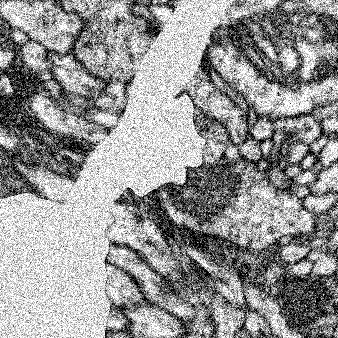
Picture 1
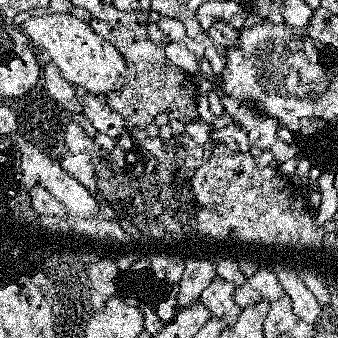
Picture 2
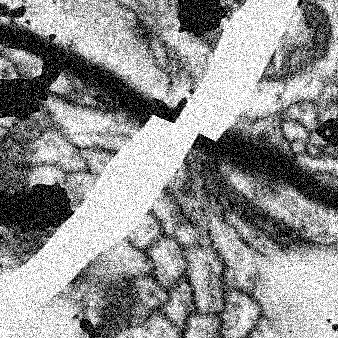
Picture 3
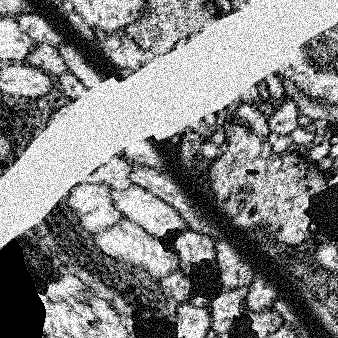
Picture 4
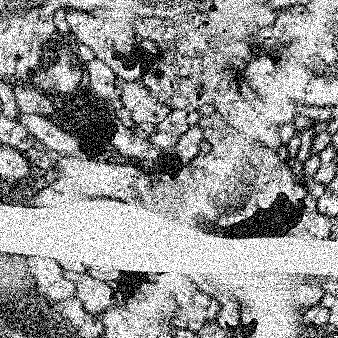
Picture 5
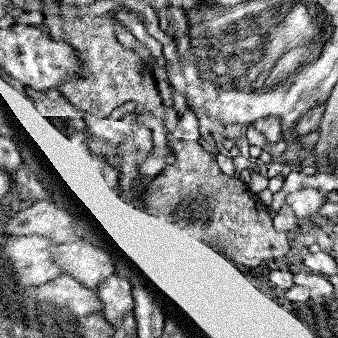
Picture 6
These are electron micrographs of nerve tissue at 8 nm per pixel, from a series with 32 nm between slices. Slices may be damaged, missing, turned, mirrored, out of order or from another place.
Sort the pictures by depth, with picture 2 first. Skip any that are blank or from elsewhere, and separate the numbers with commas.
2, 4, 6, 3, 5, 1

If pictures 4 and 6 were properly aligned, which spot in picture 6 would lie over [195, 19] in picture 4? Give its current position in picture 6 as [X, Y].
[133, 88]

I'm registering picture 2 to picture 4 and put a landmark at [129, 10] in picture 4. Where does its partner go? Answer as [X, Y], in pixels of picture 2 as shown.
[109, 74]

